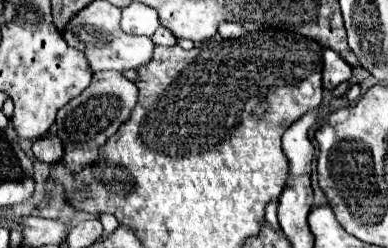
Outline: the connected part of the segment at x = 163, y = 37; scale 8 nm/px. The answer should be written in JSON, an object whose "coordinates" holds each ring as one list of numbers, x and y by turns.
{"coordinates":[[158,27,156,33,152,35,152,41,154,41,154,45,166,45,166,47,176,45,176,37,166,27]]}

